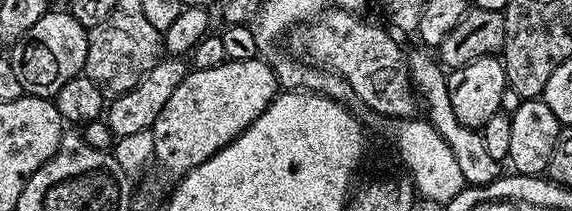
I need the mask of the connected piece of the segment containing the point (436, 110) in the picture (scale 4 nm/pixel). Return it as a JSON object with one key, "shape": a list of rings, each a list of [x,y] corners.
{"shape":[[[408,51],[405,56],[405,63],[418,99],[421,101],[422,107],[423,104],[427,107],[425,119],[445,142],[449,142],[449,150],[453,150],[453,155],[457,158],[461,175],[465,177],[467,185],[482,190],[486,189],[491,183],[499,179],[501,175],[501,169],[499,169],[501,168],[501,161],[497,158],[492,158],[485,151],[482,131],[466,128],[461,122],[455,120],[453,106],[449,106],[449,90],[447,89],[448,73],[430,51],[422,51]]]}

